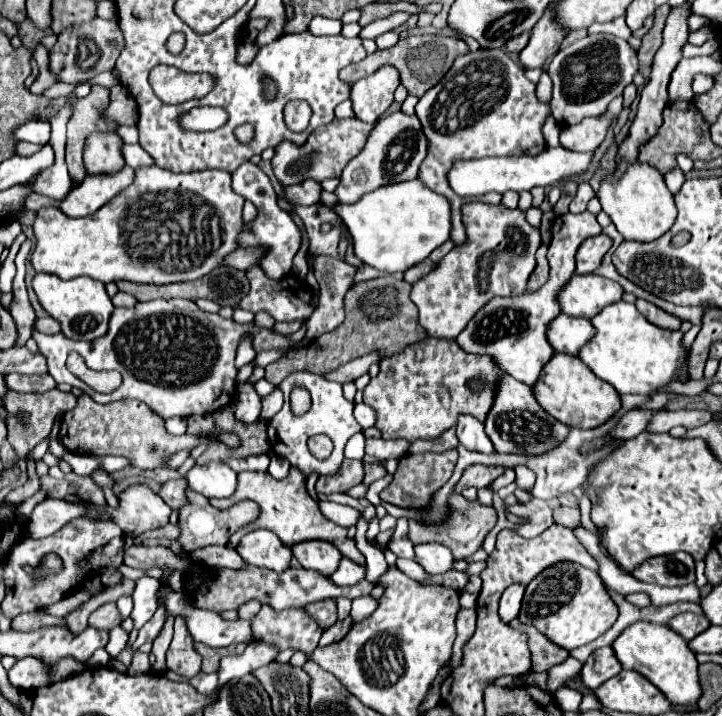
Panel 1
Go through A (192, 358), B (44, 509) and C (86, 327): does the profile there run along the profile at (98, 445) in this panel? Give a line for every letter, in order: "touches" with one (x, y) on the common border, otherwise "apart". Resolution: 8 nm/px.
A: touches (123, 399)
B: apart
C: apart

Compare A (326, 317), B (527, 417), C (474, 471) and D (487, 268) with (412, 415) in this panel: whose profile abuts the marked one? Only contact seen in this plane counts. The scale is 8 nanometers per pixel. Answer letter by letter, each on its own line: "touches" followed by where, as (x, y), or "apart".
A: apart
B: touches (493, 397)
C: apart
D: touches (441, 338)

